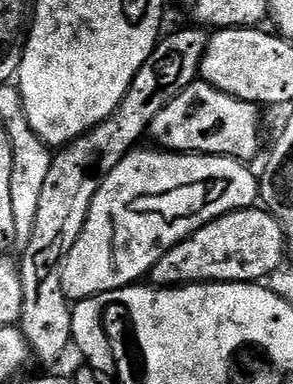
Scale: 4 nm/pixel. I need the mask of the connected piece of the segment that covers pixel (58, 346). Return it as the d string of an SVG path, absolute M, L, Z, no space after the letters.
M203 28L180 29L177 33L161 36L157 41L150 59L142 63L138 75L134 75L134 83L130 83L130 91L118 103L118 107L105 121L98 123L86 135L74 139L69 145L63 146L53 156L50 163L50 172L46 174L46 184L42 186L42 195L38 198L38 215L34 219L34 231L30 235L30 243L22 251L24 258L19 258L20 278L22 279L22 315L18 322L18 328L28 340L28 348L31 356L36 357L46 364L52 365L68 349L68 344L73 344L72 336L72 311L73 306L68 296L62 291L62 267L66 255L70 255L70 247L78 243L78 235L82 235L82 227L86 227L86 215L90 215L90 203L94 203L94 195L98 195L98 187L122 163L122 159L133 149L141 144L143 137L149 136L154 118L162 112L169 103L174 103L186 87L198 80L200 76L200 64L202 55L208 46L209 34Z

